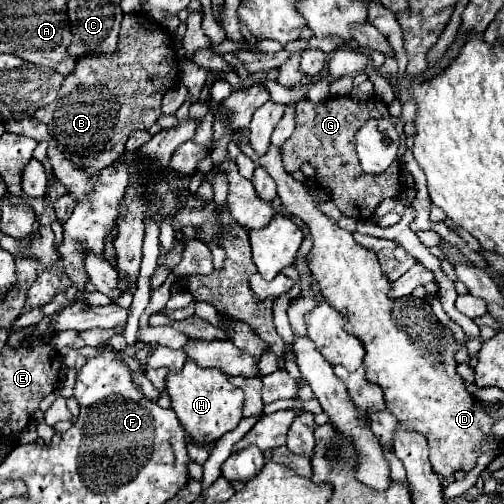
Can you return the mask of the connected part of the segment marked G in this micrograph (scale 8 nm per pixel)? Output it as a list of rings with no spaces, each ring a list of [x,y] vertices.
[[[343,96],[343,98],[327,98],[321,104],[313,104],[311,100],[299,100],[295,104],[295,132],[293,136],[281,146],[281,156],[287,172],[299,170],[301,162],[307,160],[315,168],[315,180],[321,184],[323,190],[329,192],[335,206],[351,218],[367,220],[381,200],[395,198],[403,190],[399,182],[399,168],[401,168],[401,156],[405,152],[405,134],[403,134],[403,118],[393,118],[395,128],[401,134],[401,144],[397,158],[383,174],[365,174],[359,166],[359,158],[355,152],[355,132],[361,124],[369,118],[383,118],[380,112],[385,112],[385,118],[391,118],[387,106],[381,98],[369,98],[365,102],[359,102],[355,98]]]

